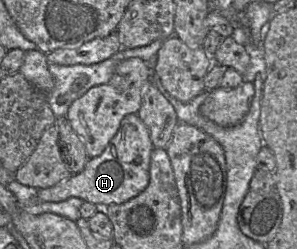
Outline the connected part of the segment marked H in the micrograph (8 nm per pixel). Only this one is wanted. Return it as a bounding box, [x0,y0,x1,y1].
[38,114,154,204]

